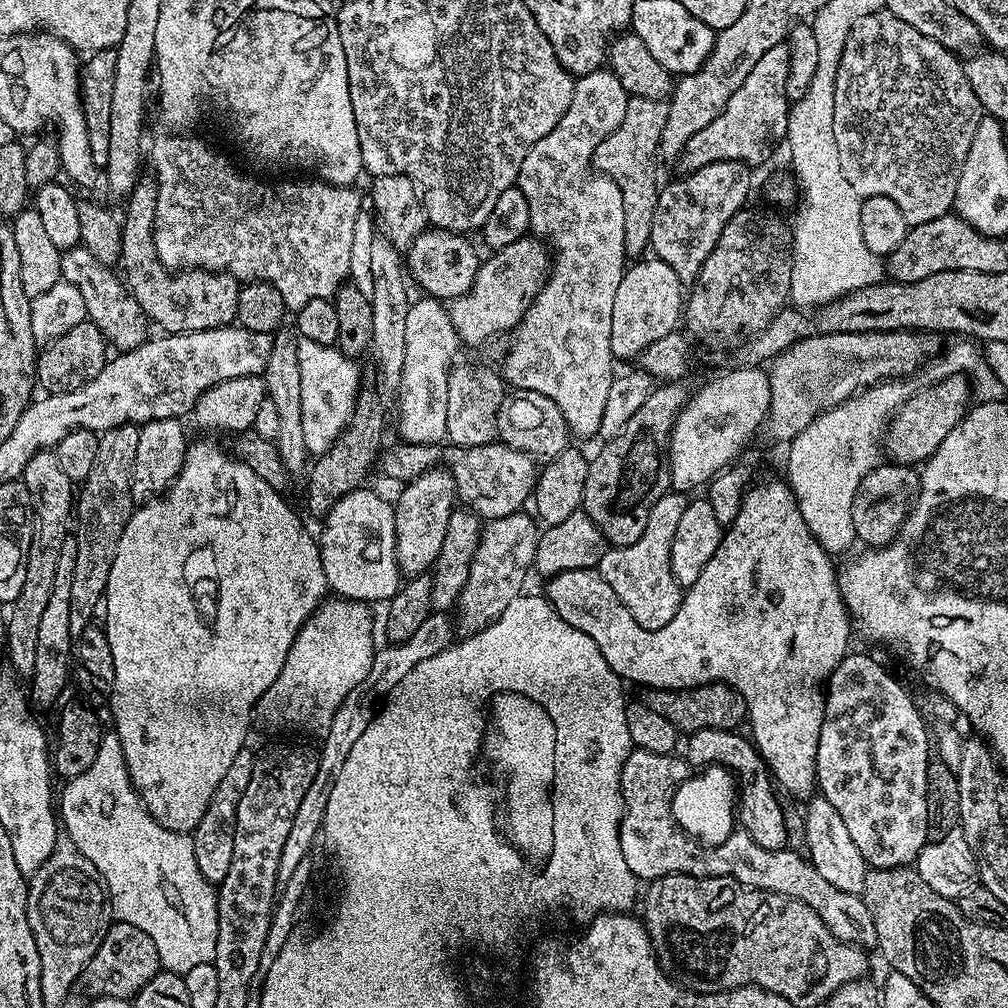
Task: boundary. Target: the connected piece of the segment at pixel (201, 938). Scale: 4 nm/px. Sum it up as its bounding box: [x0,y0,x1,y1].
[58,734,217,973]

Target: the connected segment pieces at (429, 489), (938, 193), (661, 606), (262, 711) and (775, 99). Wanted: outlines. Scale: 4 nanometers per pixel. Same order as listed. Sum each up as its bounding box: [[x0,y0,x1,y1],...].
[[394,466,457,577],[834,10,982,226],[598,490,688,632],[254,598,378,738],[678,43,790,174]]

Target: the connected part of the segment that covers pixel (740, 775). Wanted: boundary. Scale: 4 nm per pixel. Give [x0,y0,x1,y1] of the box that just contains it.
[686,730,789,850]

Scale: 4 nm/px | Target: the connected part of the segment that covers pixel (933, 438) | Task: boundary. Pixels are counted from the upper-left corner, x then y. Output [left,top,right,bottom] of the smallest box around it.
[884,374,972,466]

